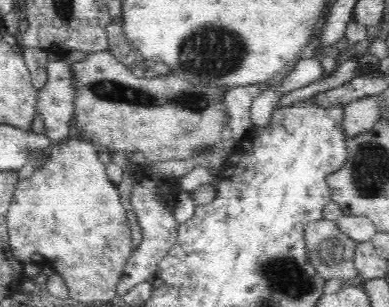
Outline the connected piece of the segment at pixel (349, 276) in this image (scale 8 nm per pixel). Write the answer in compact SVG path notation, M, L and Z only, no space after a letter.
M316 220L307 224L304 231L309 263L317 274L326 280L341 278L342 287L363 282L354 264L354 254L359 242L346 236L336 221Z

